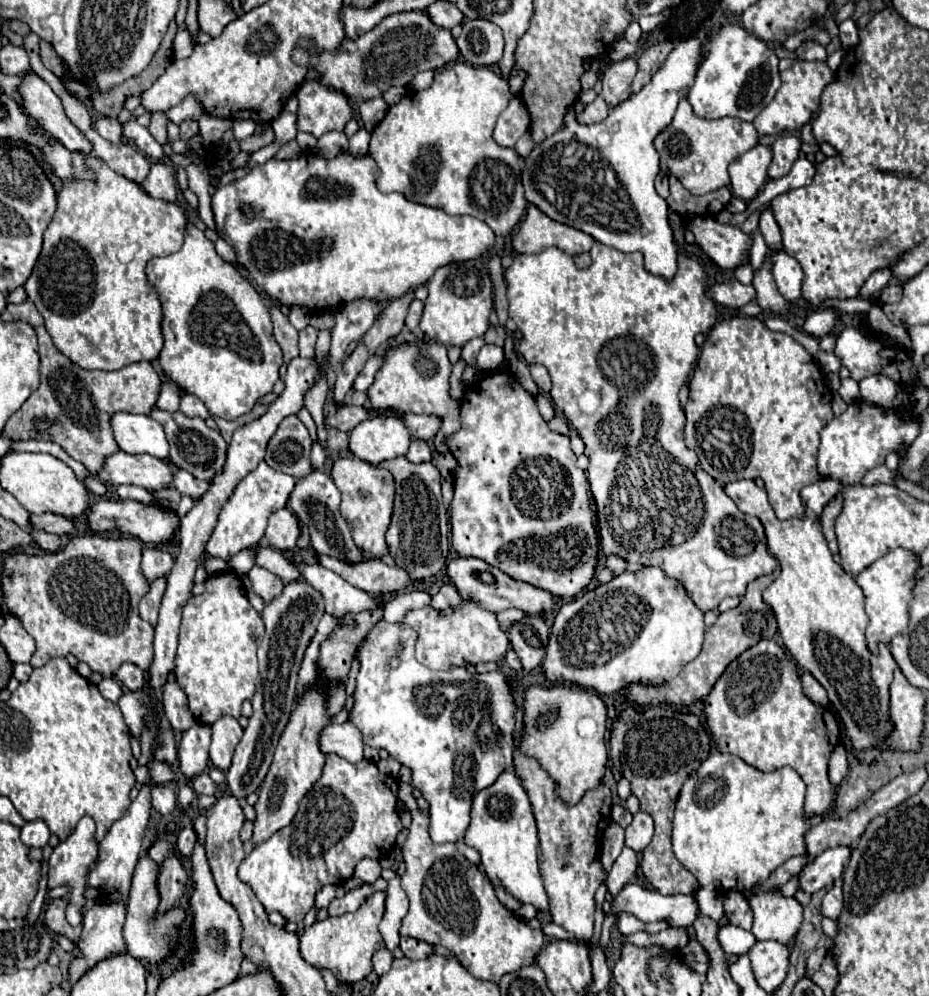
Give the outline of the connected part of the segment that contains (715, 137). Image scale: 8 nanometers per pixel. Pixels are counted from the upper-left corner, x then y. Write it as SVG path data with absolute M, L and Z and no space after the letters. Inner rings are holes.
M681 100L671 124L655 136L653 146L661 156L661 170L665 174L675 176L691 194L701 196L723 186L729 186L729 162L741 156L743 152L751 150L757 144L757 136L759 134L755 126L749 122L735 120L729 116L723 120L703 120L693 114L693 108L687 100ZM695 162L703 164L701 172L693 170Z

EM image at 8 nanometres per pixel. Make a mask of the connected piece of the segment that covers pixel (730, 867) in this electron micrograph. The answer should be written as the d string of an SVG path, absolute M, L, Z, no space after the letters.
M713 750L681 788L675 808L677 818L673 820L673 852L677 852L677 860L699 880L701 888L711 888L721 894L729 890L743 892L745 888L763 882L789 858L805 852L805 834L811 826L821 822L821 816L807 816L803 800L805 782L793 768L783 766L779 770L763 772L749 766L739 756Z

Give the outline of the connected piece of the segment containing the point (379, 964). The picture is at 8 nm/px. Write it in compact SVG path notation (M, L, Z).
M381 948L379 952L375 952L375 956L373 956L373 970L375 970L375 974L377 976L385 974L391 968L391 962L393 962L393 956L391 956L391 952L387 948Z

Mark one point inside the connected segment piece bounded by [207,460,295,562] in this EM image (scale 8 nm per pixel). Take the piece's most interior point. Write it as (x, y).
(242, 522)

